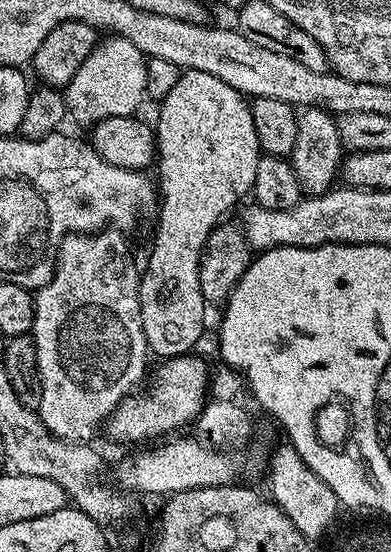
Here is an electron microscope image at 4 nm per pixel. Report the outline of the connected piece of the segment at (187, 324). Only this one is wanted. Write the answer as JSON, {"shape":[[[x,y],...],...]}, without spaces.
{"shape":[[[204,70],[183,71],[179,80],[176,82],[176,86],[172,87],[172,90],[157,105],[157,108],[156,169],[158,168],[158,176],[156,175],[156,188],[160,193],[160,203],[156,208],[158,229],[154,232],[154,245],[150,248],[150,257],[146,260],[146,268],[144,264],[140,272],[138,289],[140,290],[140,318],[144,322],[144,338],[146,339],[147,349],[153,355],[155,352],[158,358],[169,358],[193,353],[196,340],[200,338],[202,332],[207,331],[206,311],[208,311],[208,305],[204,294],[200,294],[200,254],[204,250],[204,242],[208,242],[208,234],[212,234],[212,230],[218,227],[220,221],[225,217],[222,215],[229,208],[236,207],[238,200],[244,199],[245,196],[249,197],[253,193],[260,149],[258,139],[256,138],[256,126],[252,122],[250,100],[243,96],[242,93],[237,92],[232,86],[228,86],[228,82],[222,82],[220,78],[216,78],[216,74],[204,74]]]}

